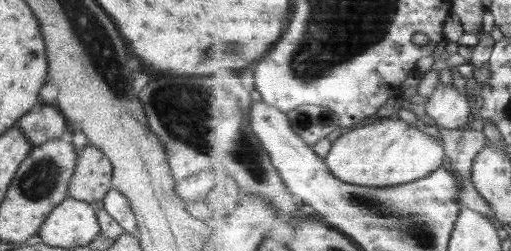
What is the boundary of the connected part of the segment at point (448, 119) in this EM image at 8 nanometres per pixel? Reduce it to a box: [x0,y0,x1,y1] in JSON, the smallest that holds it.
[425,83,475,130]

